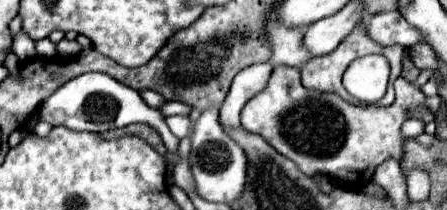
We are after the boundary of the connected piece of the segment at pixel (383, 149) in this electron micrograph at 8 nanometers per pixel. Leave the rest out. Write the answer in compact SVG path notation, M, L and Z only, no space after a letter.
M283 66L283 68L275 68L269 78L267 88L245 104L241 112L241 126L253 134L263 136L277 152L293 160L299 166L299 170L309 178L313 178L315 174L327 174L331 178L349 182L351 186L363 186L369 180L355 180L353 176L361 176L365 170L371 170L371 176L373 176L375 168L383 164L385 160L391 160L391 158L397 162L403 160L405 136L401 134L401 126L409 118L411 110L421 108L421 104L425 102L425 94L419 88L411 86L405 78L397 78L395 92L397 92L397 98L389 108L379 108L373 104L355 106L355 104L345 102L337 94L323 94L323 92L305 88L301 84L299 68Z

